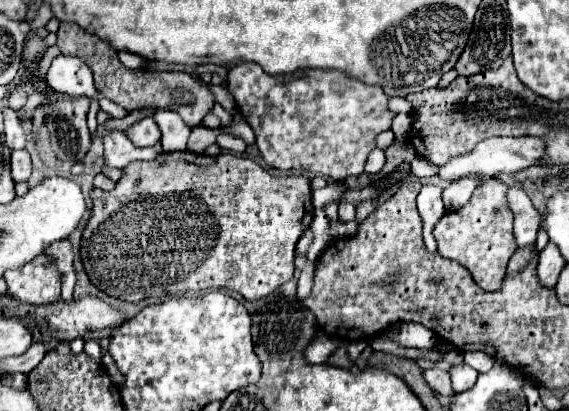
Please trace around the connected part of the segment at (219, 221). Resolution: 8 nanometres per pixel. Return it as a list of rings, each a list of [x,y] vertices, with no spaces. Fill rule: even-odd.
[[[171,152],[161,154],[151,162],[131,162],[125,168],[125,176],[117,182],[117,186],[111,192],[103,192],[93,188],[89,192],[89,198],[93,202],[91,218],[87,220],[87,226],[81,236],[81,262],[89,276],[89,280],[107,296],[119,298],[125,302],[139,302],[143,298],[163,298],[183,292],[199,292],[207,288],[229,288],[239,292],[245,300],[259,300],[267,294],[271,294],[281,284],[289,282],[293,278],[293,260],[295,260],[295,244],[301,238],[301,234],[311,224],[311,186],[309,178],[305,176],[271,176],[267,170],[263,170],[257,162],[247,158],[237,158],[231,154],[219,154],[215,158],[205,154],[193,154],[193,152]]]

